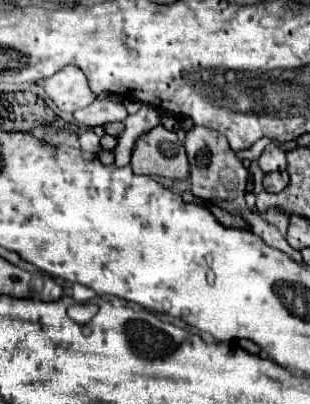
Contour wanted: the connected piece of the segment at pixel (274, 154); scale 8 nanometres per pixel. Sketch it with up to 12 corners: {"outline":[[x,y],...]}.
{"outline":[[276,143],[258,157],[264,173],[286,169],[286,153]]}

